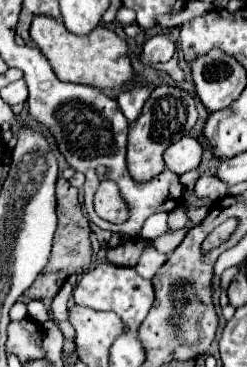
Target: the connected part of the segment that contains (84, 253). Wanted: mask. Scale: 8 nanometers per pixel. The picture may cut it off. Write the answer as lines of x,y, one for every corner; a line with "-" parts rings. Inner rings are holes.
58,179
56,183
56,213
58,213
58,229
54,235
54,245
50,253
50,261
44,271
36,277
36,281
24,293
28,299
52,299
64,285
70,275
84,273
90,267
92,259
92,245
90,245
90,223
82,213
78,201
78,189
72,187
66,179

